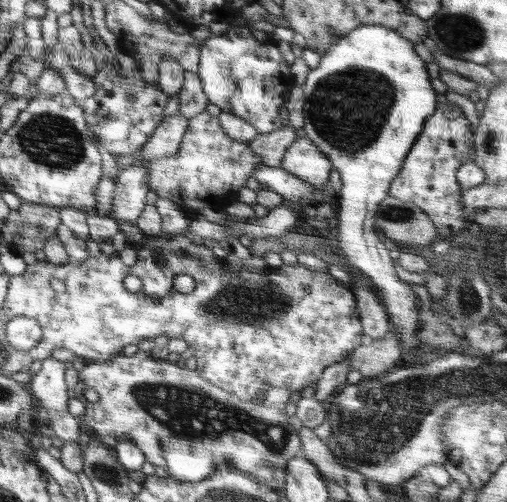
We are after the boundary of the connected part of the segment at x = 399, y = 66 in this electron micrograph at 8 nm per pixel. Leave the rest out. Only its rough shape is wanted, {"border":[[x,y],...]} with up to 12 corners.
{"border":[[361,24],[302,85],[307,138],[339,173],[338,247],[402,352],[423,294],[375,231],[440,96],[414,42]]}

